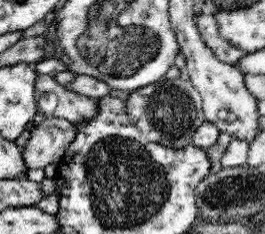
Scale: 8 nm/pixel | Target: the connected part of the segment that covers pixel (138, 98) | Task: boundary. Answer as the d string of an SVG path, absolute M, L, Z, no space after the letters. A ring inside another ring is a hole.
M188 78L162 79L128 94L125 100L127 115L149 142L172 149L184 149L193 145L196 130L207 121L203 100Z

